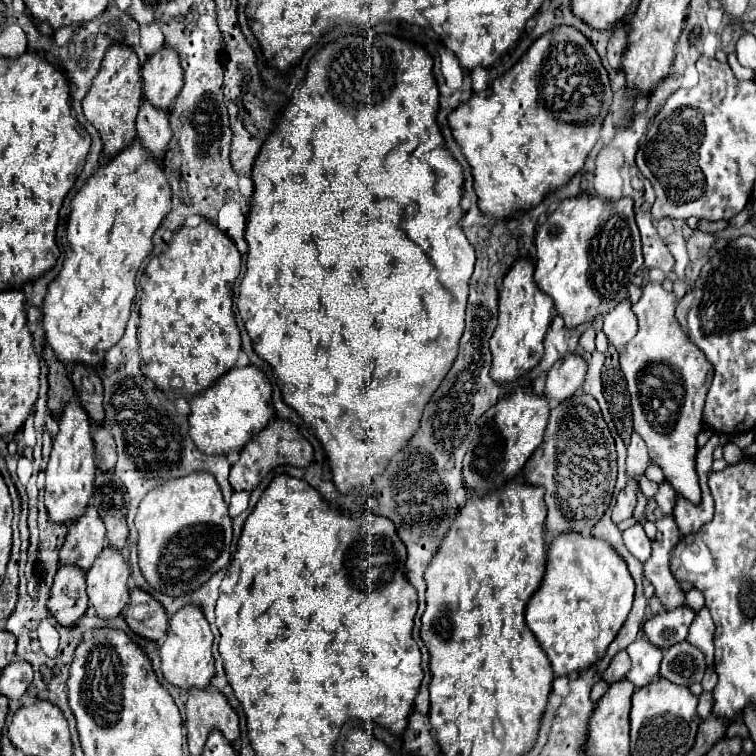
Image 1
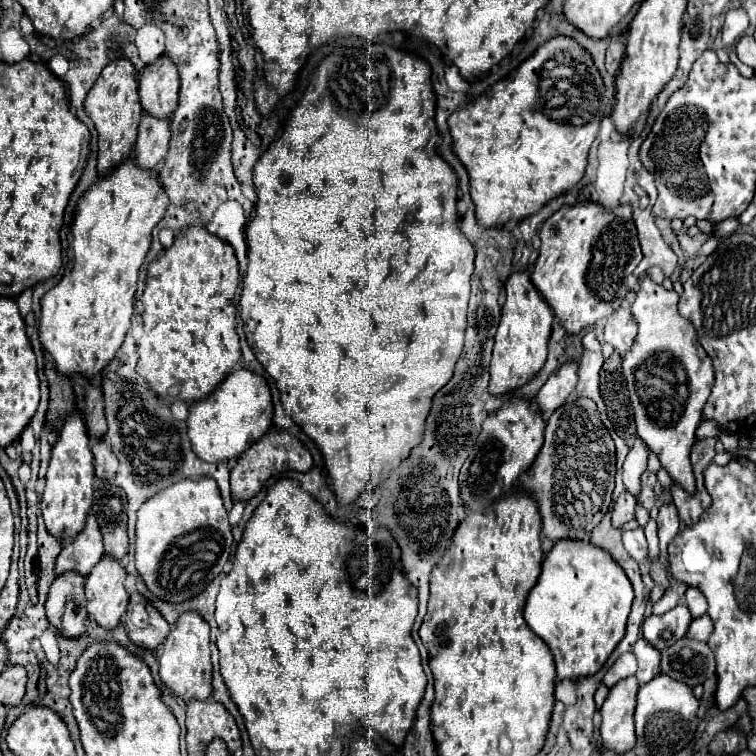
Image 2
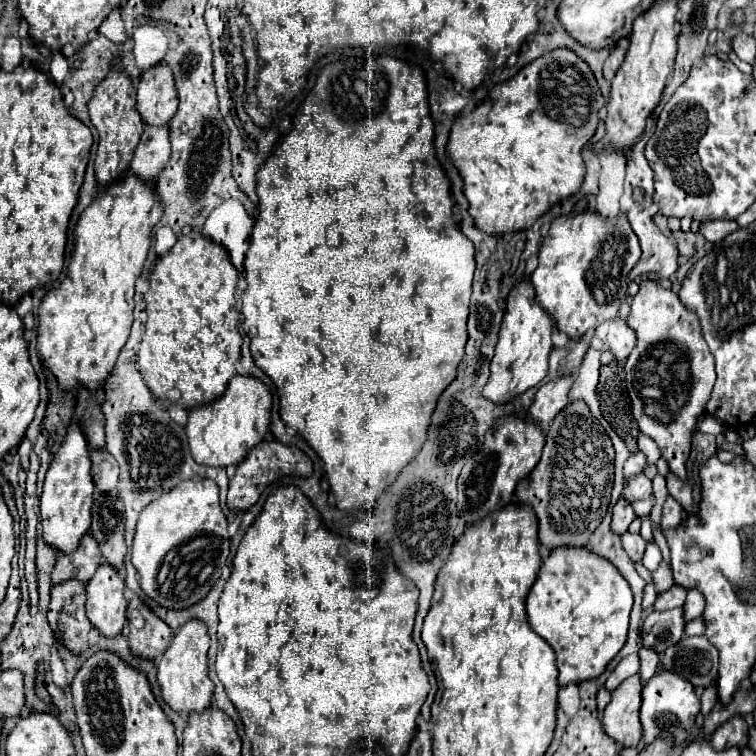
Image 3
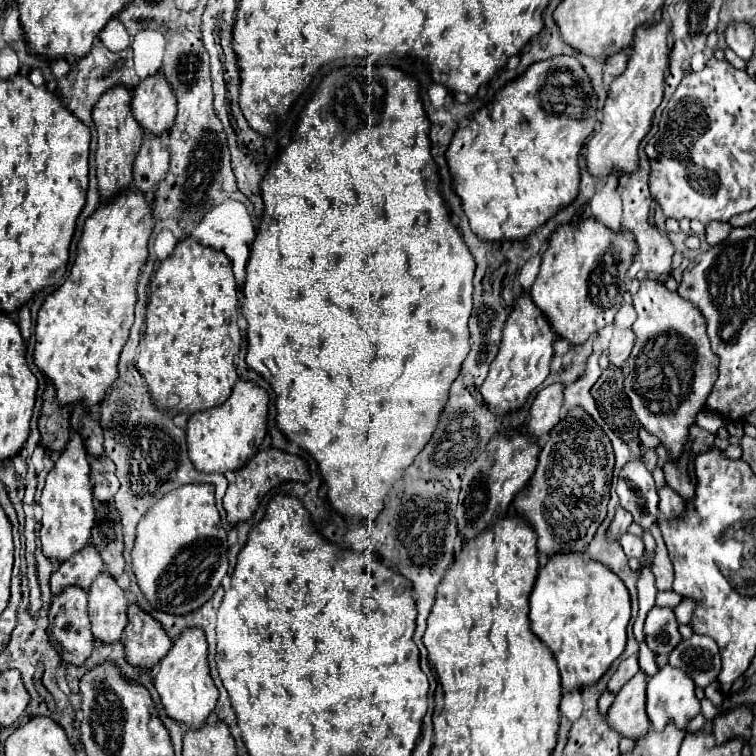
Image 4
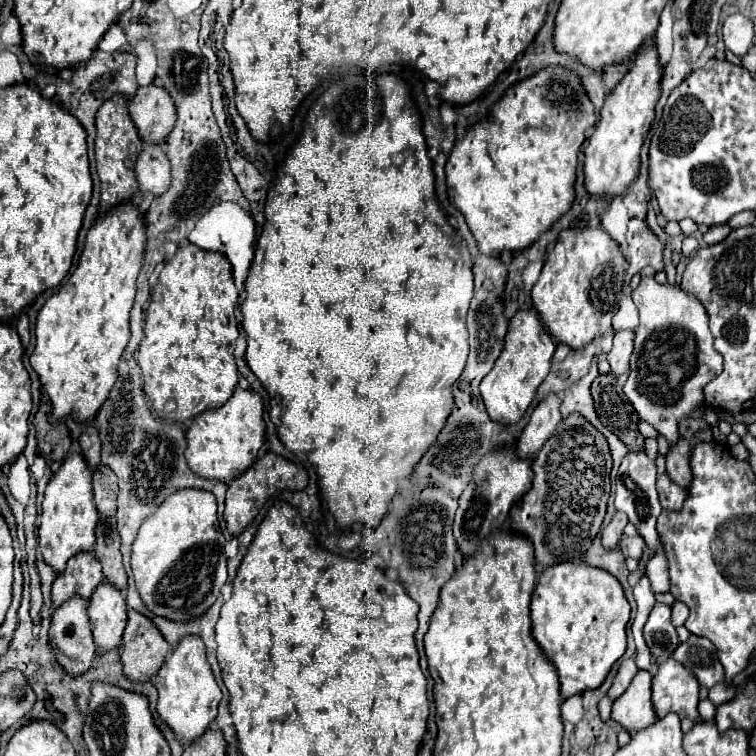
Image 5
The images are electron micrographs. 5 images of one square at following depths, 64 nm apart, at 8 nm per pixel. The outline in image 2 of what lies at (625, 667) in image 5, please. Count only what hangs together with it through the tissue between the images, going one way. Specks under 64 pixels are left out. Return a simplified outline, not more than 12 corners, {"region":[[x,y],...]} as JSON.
{"region":[[626,652],[608,668],[604,684],[618,680],[636,672],[634,654]]}

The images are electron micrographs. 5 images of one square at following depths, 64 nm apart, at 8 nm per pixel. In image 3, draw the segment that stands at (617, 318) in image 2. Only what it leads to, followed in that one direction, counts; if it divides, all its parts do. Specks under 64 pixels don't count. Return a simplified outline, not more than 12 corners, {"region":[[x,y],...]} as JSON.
{"region":[[620,316],[612,318],[608,348],[624,362],[636,340]]}

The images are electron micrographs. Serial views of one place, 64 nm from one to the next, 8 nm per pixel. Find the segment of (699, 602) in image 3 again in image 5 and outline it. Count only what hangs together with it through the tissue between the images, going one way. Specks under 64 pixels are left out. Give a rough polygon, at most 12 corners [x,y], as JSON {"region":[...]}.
{"region":[[674,602],[672,620],[676,626],[683,626],[688,618],[688,606]]}

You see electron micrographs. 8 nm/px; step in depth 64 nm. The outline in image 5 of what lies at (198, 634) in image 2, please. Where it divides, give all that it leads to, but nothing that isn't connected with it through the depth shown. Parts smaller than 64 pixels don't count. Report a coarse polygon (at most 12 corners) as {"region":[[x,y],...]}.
{"region":[[184,636],[154,678],[158,714],[188,744],[222,692],[200,636]]}

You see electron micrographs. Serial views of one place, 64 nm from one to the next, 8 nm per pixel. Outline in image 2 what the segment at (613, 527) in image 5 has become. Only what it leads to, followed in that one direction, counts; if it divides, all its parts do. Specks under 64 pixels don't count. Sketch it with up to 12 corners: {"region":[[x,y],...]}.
{"region":[[626,490],[612,508],[612,524],[620,528],[634,518],[636,498]]}

